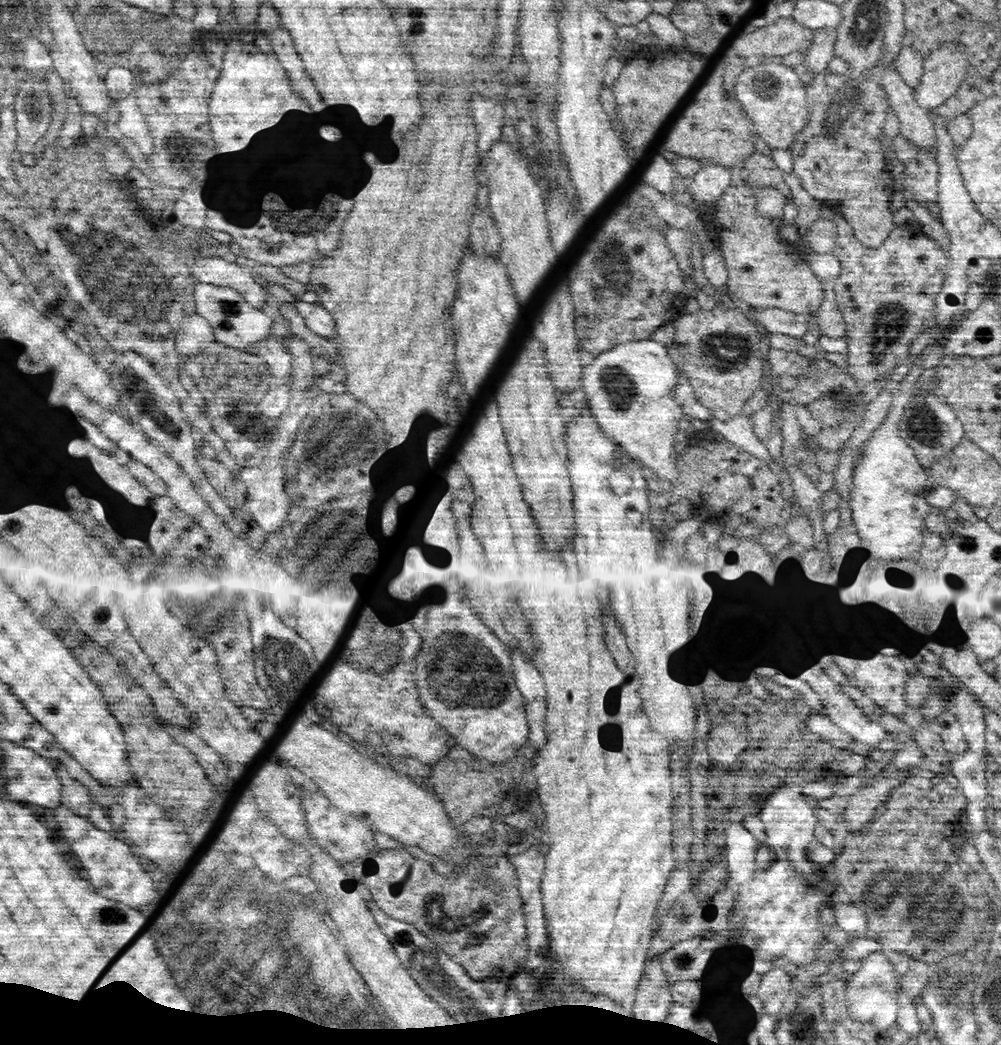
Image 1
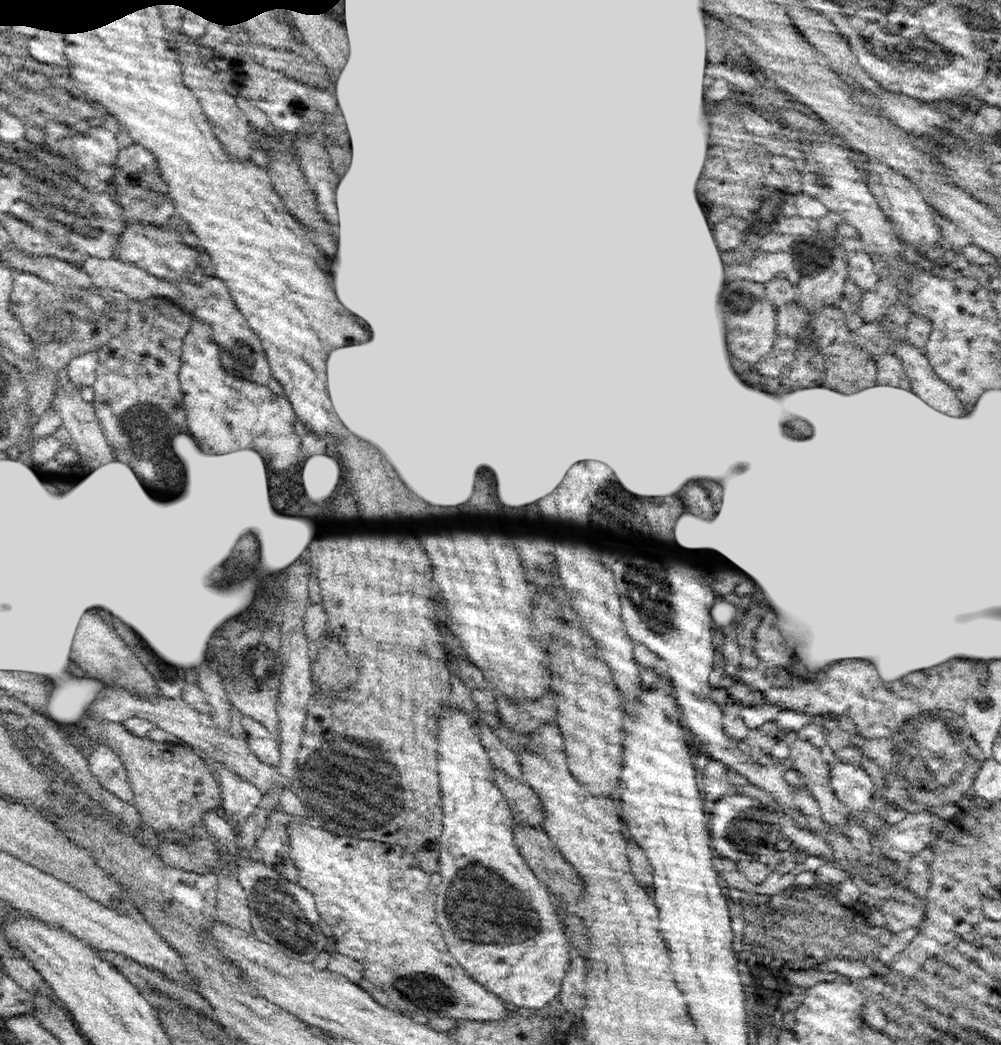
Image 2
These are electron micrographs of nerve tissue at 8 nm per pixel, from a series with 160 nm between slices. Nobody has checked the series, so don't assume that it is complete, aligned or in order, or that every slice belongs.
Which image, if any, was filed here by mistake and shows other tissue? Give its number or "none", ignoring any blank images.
none

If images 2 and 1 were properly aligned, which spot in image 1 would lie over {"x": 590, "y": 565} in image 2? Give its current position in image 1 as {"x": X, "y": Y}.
{"x": 556, "y": 363}

